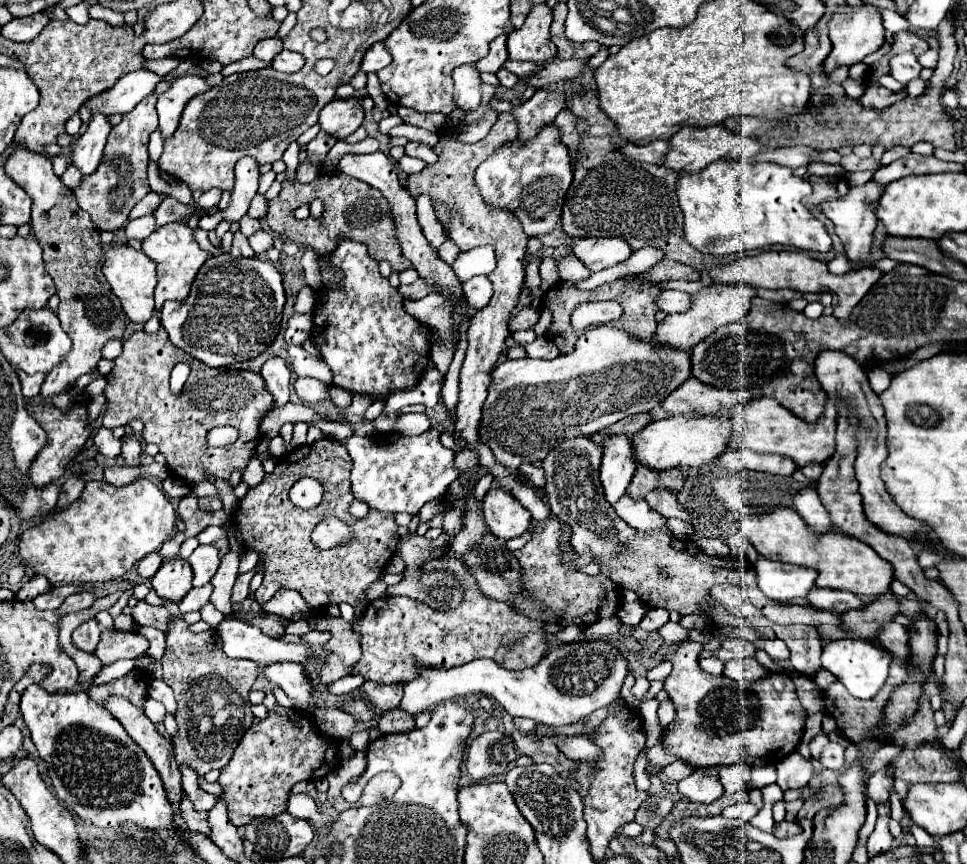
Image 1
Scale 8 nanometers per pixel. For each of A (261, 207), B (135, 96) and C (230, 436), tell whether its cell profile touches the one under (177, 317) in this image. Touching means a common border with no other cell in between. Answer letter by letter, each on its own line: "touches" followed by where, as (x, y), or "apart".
A: apart
B: apart
C: apart

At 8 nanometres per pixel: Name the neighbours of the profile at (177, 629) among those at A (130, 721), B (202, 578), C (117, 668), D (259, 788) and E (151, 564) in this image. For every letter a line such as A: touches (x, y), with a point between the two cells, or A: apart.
A: touches (172, 751)
B: apart
C: apart
D: touches (237, 744)
E: apart

